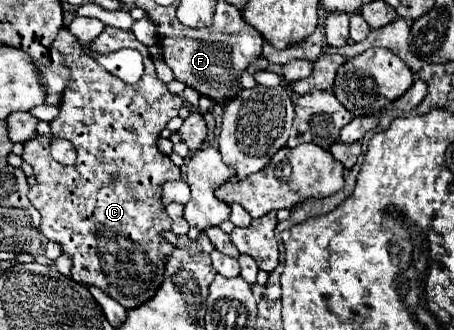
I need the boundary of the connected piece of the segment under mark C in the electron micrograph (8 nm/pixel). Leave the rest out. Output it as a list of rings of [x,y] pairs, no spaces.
[[[67,27],[59,31],[53,47],[63,55],[63,63],[71,75],[61,93],[59,115],[49,123],[51,135],[71,141],[77,151],[77,159],[73,165],[61,165],[53,161],[47,149],[47,137],[33,137],[27,141],[23,161],[33,167],[33,175],[37,179],[29,191],[29,201],[41,213],[41,233],[49,241],[59,243],[63,253],[71,257],[71,279],[103,289],[103,293],[115,297],[115,301],[129,311],[141,307],[157,293],[165,279],[165,263],[173,253],[173,245],[163,237],[163,231],[171,229],[171,217],[165,213],[161,203],[161,185],[167,181],[179,181],[181,169],[157,149],[157,139],[167,123],[177,117],[179,109],[183,107],[183,99],[169,93],[167,85],[157,79],[153,59],[149,57],[147,47],[135,39],[133,31],[105,27],[105,31],[91,41],[91,49],[95,53],[113,53],[125,47],[137,49],[143,55],[145,73],[135,85],[123,83],[113,73],[105,71],[91,55],[83,53]]]

